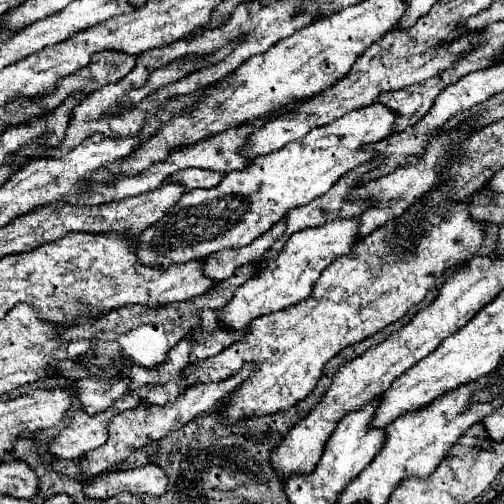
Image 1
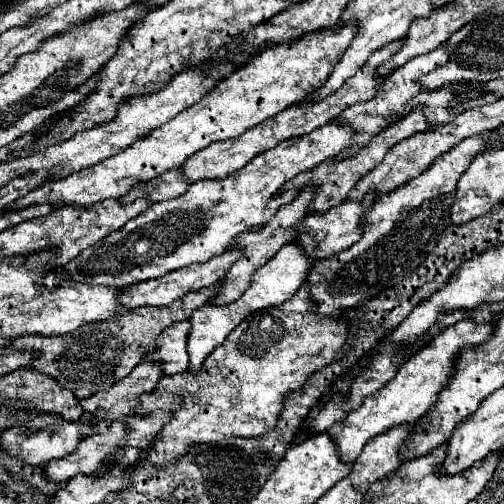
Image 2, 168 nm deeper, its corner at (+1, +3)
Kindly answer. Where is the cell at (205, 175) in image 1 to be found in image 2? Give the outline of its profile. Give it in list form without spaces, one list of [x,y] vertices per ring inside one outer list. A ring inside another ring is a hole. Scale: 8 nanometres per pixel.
[[[181,167],[167,171],[165,175],[145,181],[145,183],[137,183],[137,187],[133,187],[125,197],[121,197],[121,203],[131,203],[137,197],[151,197],[153,203],[155,201],[167,201],[173,197],[183,195],[189,189],[191,183],[185,183],[185,179],[181,179]]]

